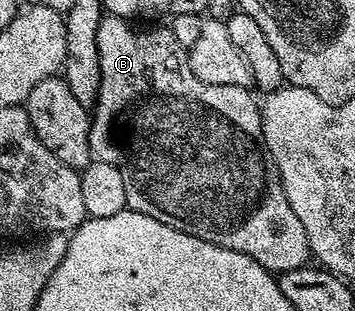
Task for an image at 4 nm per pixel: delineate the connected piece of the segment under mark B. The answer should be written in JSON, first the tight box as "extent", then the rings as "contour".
{"extent":[91,16,313,276],"contour":[[[103,16],[97,28],[97,52],[100,54],[100,88],[91,115],[91,152],[98,161],[113,164],[117,172],[121,172],[121,180],[125,180],[125,200],[127,209],[136,210],[145,216],[153,216],[153,220],[161,220],[161,224],[169,224],[186,234],[197,236],[206,242],[217,244],[221,248],[229,248],[257,260],[266,270],[278,276],[290,270],[300,270],[312,261],[313,255],[309,236],[305,236],[305,228],[301,228],[301,220],[297,220],[297,212],[289,208],[289,200],[283,191],[279,179],[279,170],[263,139],[263,116],[260,103],[255,102],[252,92],[245,86],[229,84],[205,84],[205,80],[193,74],[193,68],[187,59],[188,47],[177,44],[173,40],[170,29],[155,30],[146,34],[143,30],[134,30],[132,23],[125,18]]]}

